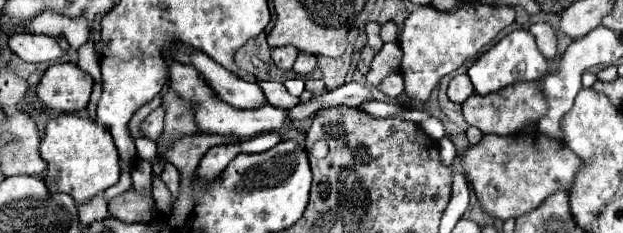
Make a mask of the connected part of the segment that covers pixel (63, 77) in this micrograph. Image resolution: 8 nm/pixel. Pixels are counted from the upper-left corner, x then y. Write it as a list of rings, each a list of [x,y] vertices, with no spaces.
[[[53,64],[45,70],[37,86],[37,96],[51,110],[79,112],[87,108],[91,88],[93,78],[77,64]]]

